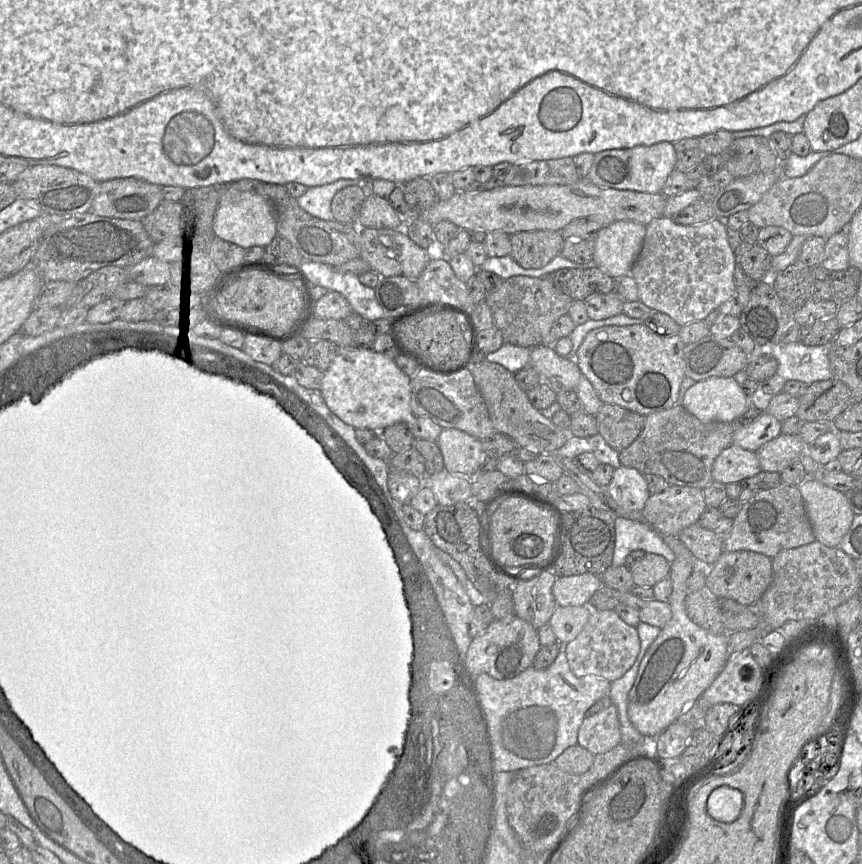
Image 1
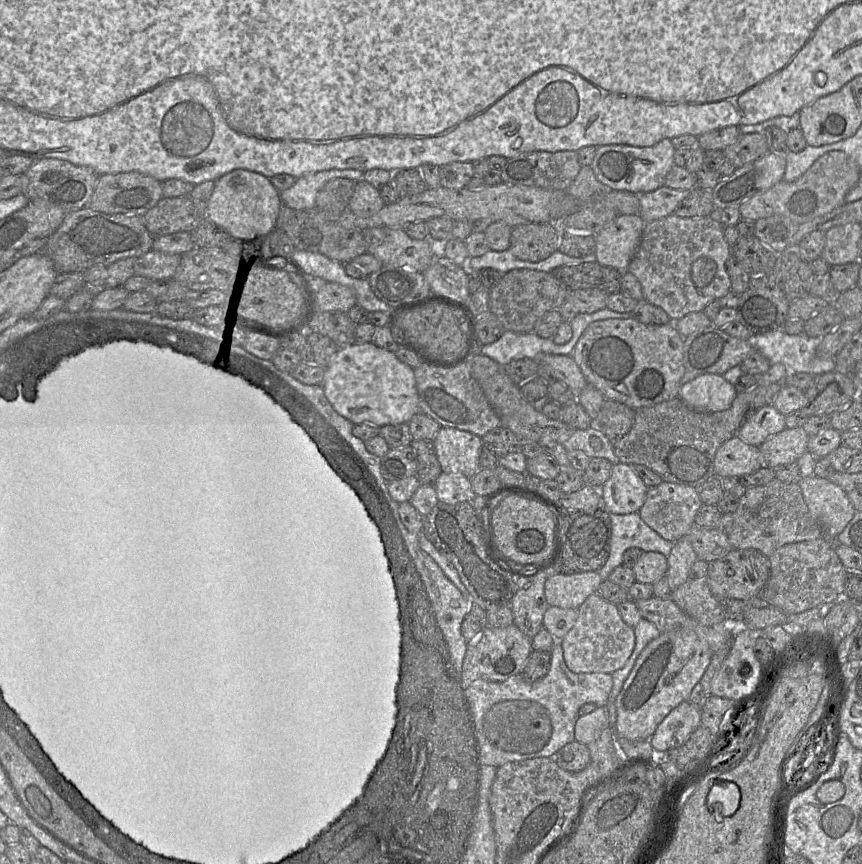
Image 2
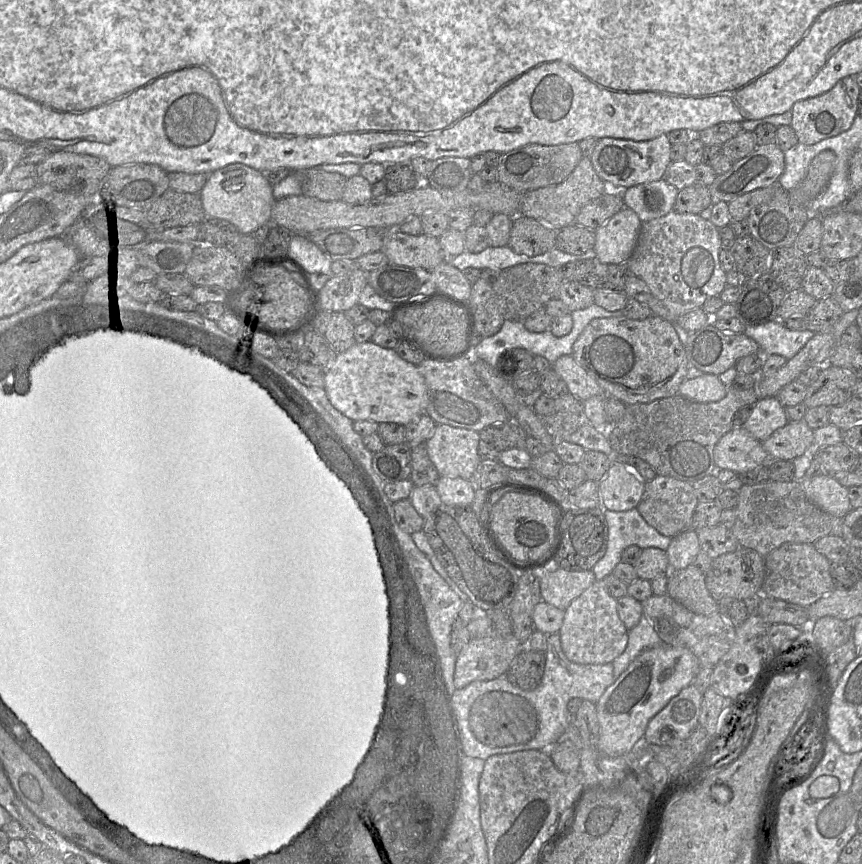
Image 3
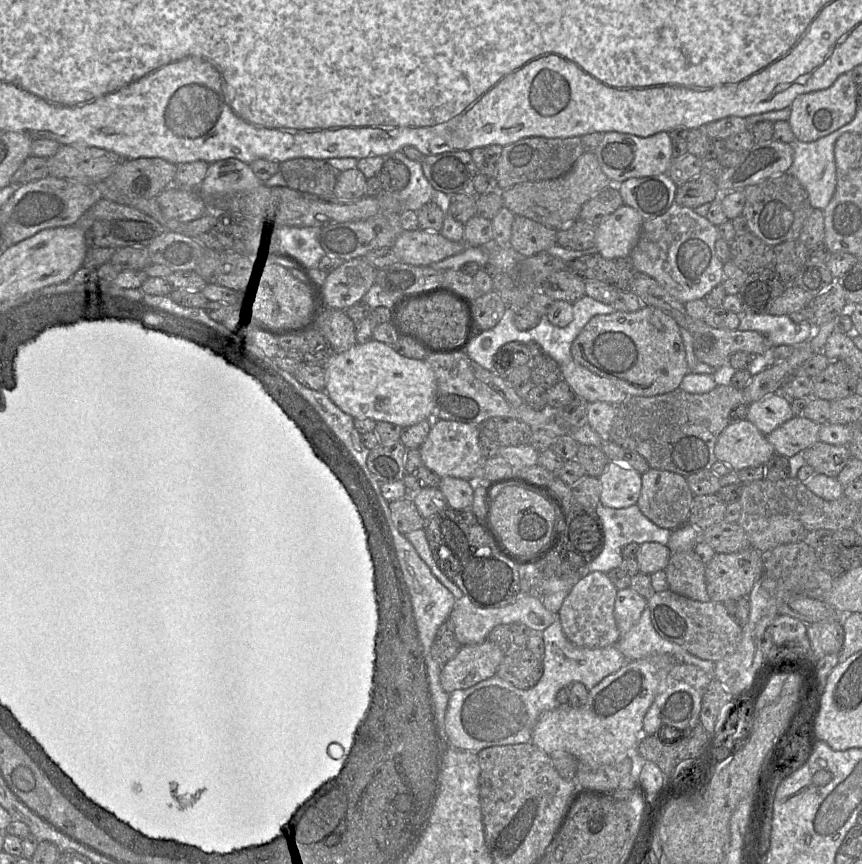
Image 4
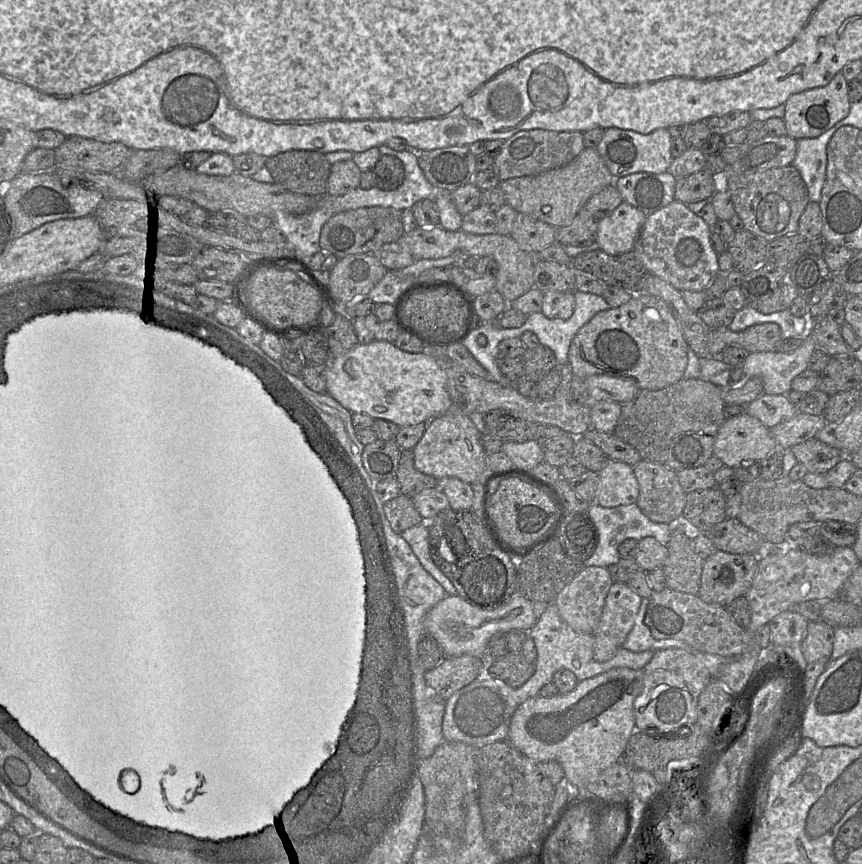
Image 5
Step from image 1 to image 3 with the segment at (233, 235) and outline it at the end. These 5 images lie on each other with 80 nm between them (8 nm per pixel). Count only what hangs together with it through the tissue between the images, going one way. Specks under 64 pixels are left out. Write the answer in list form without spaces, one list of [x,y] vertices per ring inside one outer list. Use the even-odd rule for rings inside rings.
[[[235,163],[208,174],[205,186],[200,191],[205,219],[224,220],[232,224],[241,234],[253,234],[271,223],[275,203],[272,185],[262,173],[244,164]]]

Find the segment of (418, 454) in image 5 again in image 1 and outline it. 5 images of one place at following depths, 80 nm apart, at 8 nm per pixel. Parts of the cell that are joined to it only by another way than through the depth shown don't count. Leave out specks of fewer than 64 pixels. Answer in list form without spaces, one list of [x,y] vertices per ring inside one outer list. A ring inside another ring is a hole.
[[[443,428],[436,442],[445,470],[464,477],[479,473],[484,460],[481,440],[458,429]]]

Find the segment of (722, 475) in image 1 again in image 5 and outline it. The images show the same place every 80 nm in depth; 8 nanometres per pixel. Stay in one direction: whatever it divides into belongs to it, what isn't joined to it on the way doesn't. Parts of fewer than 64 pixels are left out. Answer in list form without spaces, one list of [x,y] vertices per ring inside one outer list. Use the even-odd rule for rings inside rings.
[[[745,412],[725,419],[715,439],[713,454],[732,468],[759,463],[778,449],[771,430]]]

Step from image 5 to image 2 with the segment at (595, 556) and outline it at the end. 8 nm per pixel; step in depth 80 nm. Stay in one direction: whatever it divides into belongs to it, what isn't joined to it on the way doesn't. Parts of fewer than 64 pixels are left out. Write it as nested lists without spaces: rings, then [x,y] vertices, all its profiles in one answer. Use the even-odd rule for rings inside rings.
[[[639,513],[610,514],[611,540],[609,556],[598,571],[603,580],[618,566],[623,565],[623,555],[629,548],[639,548],[644,552],[659,552],[668,557],[673,542],[662,538],[650,528]]]

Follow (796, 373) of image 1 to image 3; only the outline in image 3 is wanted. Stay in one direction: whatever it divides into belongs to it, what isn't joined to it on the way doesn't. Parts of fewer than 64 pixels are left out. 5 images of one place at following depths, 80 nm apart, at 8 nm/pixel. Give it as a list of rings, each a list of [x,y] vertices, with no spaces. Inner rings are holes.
[[[779,319],[757,326],[746,326],[745,334],[759,345],[763,356],[776,354],[787,360],[794,357],[815,335],[810,330],[790,330]]]

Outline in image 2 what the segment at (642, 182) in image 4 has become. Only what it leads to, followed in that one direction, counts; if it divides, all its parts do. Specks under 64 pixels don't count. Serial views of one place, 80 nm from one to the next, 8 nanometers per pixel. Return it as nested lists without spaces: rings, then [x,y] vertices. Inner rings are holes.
[[[663,185],[654,191],[639,194],[639,215],[646,223],[671,215],[689,192],[690,190],[678,190]]]

